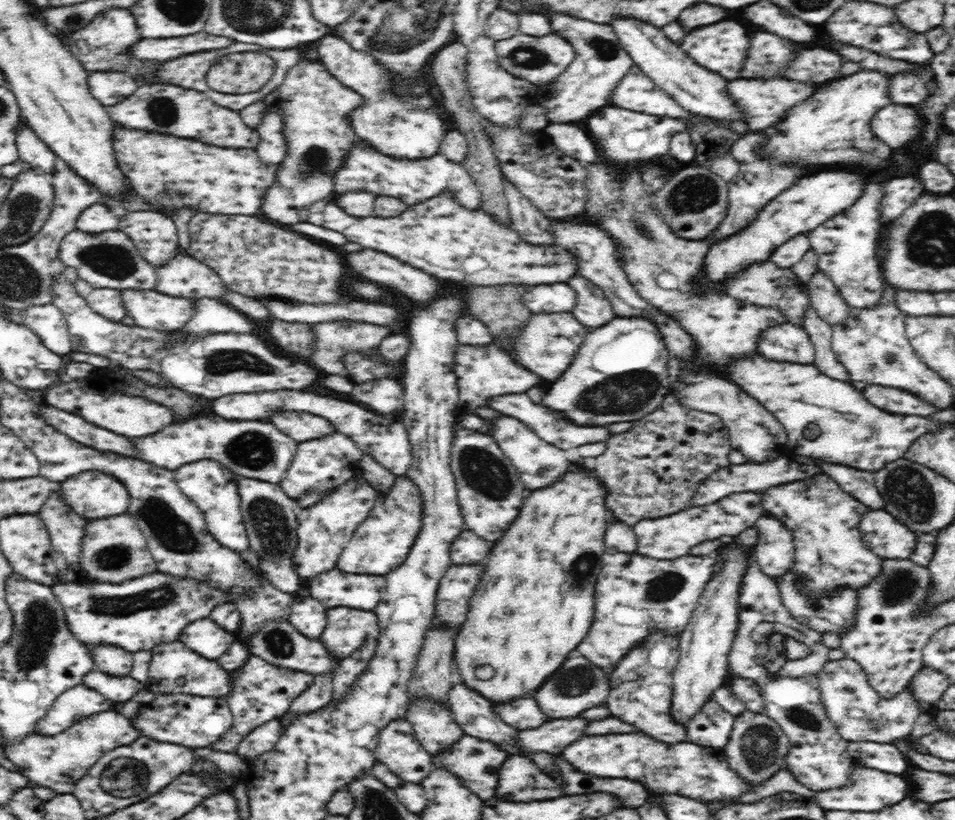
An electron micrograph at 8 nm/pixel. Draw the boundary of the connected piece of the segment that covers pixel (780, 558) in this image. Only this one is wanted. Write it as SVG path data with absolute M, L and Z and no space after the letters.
M763 515L756 520L758 544L754 546L754 558L762 572L770 578L780 578L793 570L795 544L787 526L773 515Z

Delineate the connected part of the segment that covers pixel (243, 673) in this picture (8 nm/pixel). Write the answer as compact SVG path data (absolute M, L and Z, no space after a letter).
M256 655L250 656L246 664L232 676L234 676L234 682L228 696L228 704L233 716L232 728L228 730L228 734L224 734L220 740L209 746L212 750L232 752L232 754L236 753L238 744L244 740L244 736L250 734L256 727L269 720L280 719L287 712L292 701L313 683L315 677L307 672L270 664Z

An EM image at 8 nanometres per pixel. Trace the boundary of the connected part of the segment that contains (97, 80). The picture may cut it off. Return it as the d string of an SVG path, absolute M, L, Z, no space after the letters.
M94 72L88 75L87 80L90 92L98 98L104 106L114 106L132 92L136 92L138 82L120 72Z

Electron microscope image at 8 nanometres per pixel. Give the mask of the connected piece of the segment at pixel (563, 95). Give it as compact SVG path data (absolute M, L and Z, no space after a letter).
M547 8L538 13L548 17L553 32L558 32L575 48L575 59L565 68L564 74L551 81L549 90L543 93L536 88L535 104L546 106L546 117L550 123L568 123L590 116L596 109L610 103L616 84L634 66L632 57L626 53L611 24L598 24L551 12Z

